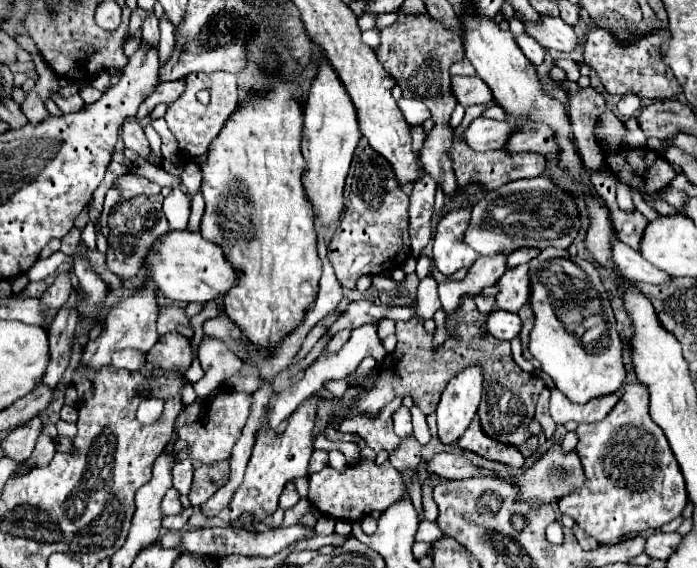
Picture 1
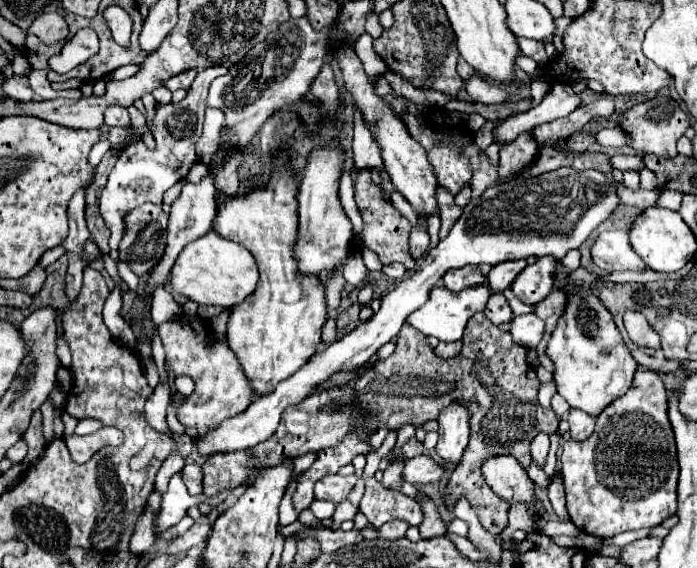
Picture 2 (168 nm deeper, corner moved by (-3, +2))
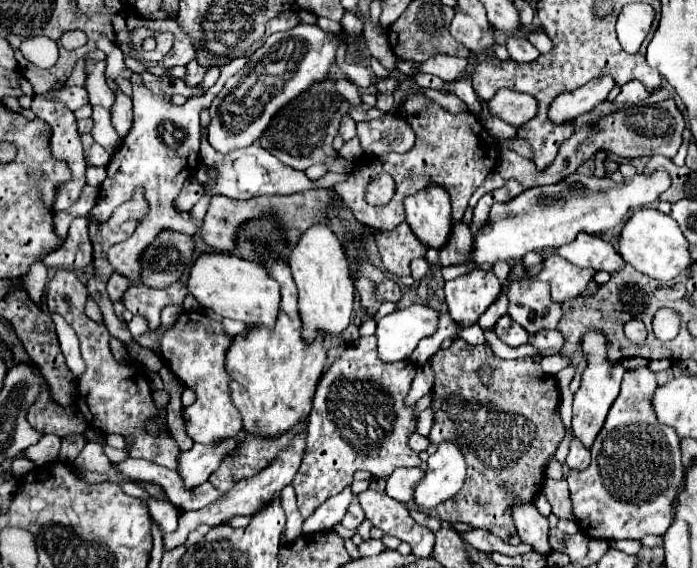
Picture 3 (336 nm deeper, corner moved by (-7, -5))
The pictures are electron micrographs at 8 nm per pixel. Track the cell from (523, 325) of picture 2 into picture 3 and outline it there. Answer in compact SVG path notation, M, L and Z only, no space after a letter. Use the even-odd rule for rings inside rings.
M541 331L539 335L531 335L529 343L537 347L541 355L557 355L565 345L565 337L559 331Z

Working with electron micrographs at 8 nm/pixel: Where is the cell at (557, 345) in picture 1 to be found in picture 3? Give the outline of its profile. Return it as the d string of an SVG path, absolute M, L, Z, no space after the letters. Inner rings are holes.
M590 331L585 335L581 342L581 347L585 355L587 355L587 369L583 373L583 381L581 381L581 387L579 391L575 393L575 399L573 399L573 421L571 421L571 427L573 427L573 437L577 437L583 447L591 449L595 437L599 435L603 423L605 423L605 417L609 413L609 407L613 405L613 401L617 399L619 395L619 385L621 385L621 379L625 375L625 367L621 367L619 363L609 363L607 361L607 341L605 336L599 331Z

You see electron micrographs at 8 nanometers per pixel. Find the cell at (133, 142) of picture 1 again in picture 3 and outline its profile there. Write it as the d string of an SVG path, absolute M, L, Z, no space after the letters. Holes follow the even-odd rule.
M85 59L85 89L89 93L91 105L101 105L105 109L111 109L115 97L111 87L107 85L105 67L107 67L105 61Z

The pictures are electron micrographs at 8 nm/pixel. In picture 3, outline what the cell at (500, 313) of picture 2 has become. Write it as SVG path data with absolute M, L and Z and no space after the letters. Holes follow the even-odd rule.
M505 315L497 321L497 325L495 325L495 335L497 335L503 343L507 343L509 347L519 347L519 345L523 345L523 343L529 341L527 331L523 331L523 329L519 327L519 323L513 323L511 317L505 317Z

